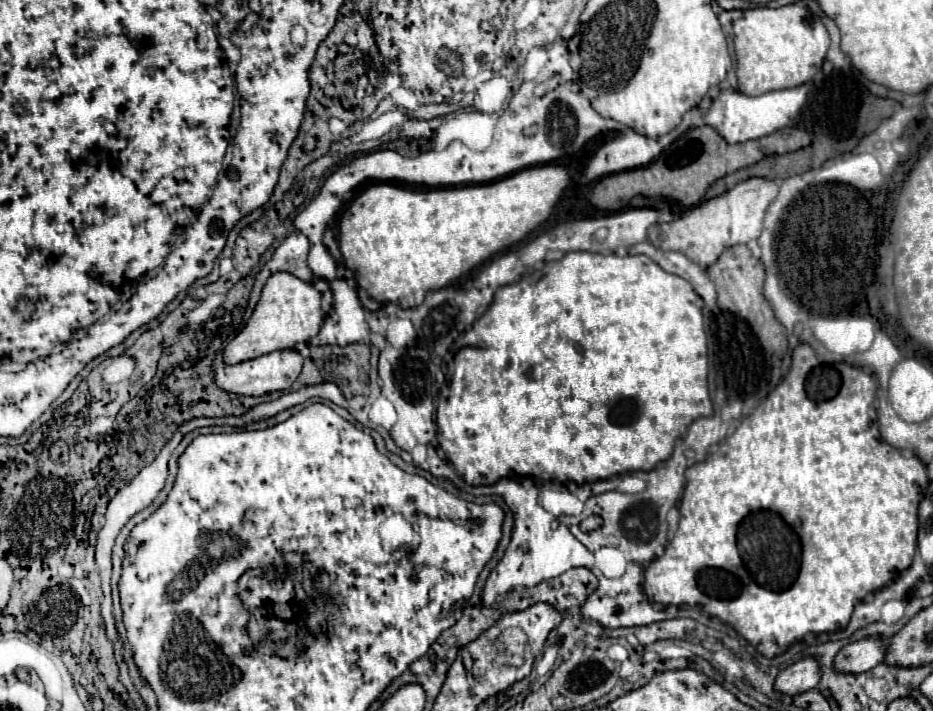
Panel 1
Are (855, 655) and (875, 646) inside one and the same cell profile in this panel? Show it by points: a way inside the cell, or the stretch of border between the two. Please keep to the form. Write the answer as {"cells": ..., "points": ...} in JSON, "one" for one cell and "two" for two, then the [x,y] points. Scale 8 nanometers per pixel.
{"cells":"one","points":[[863,646]]}

